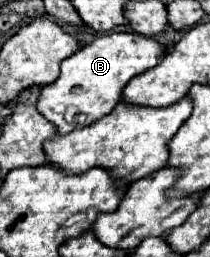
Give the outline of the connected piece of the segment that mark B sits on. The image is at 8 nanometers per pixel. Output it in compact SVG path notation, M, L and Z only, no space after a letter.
M126 31L102 35L62 61L60 77L42 89L38 111L56 125L60 135L66 135L78 127L86 127L110 113L120 101L124 85L130 83L132 77L158 65L162 55L164 45L152 37Z

